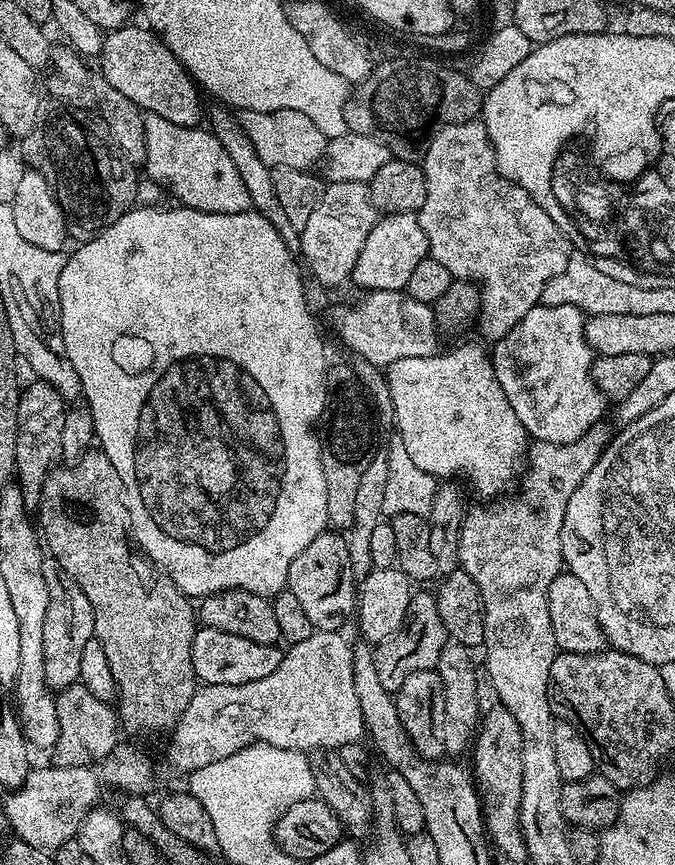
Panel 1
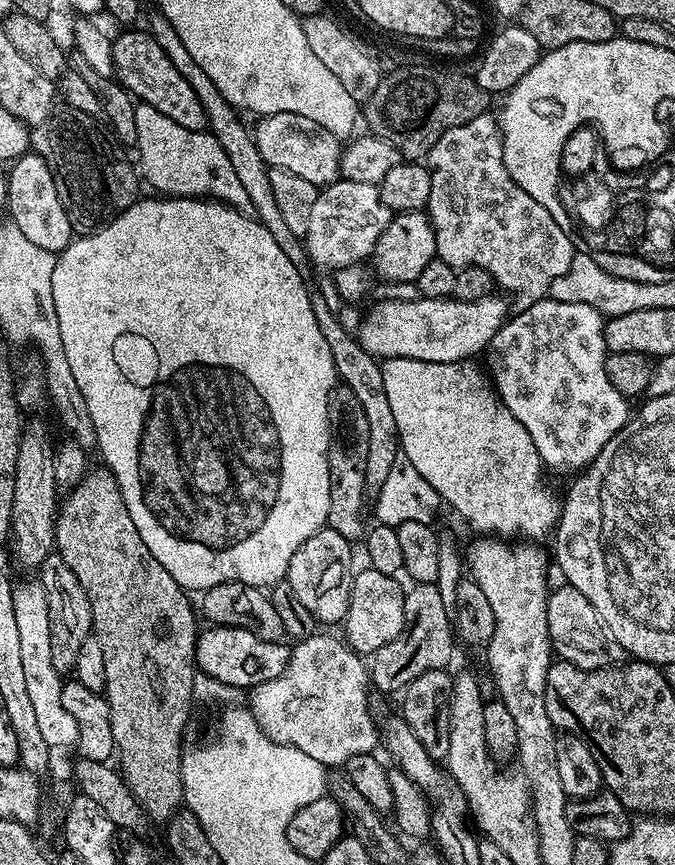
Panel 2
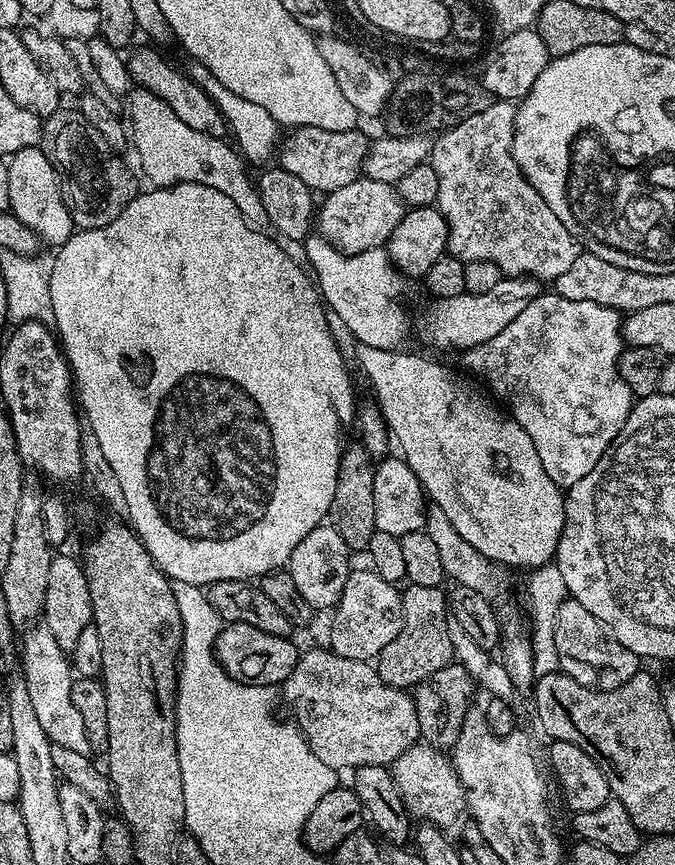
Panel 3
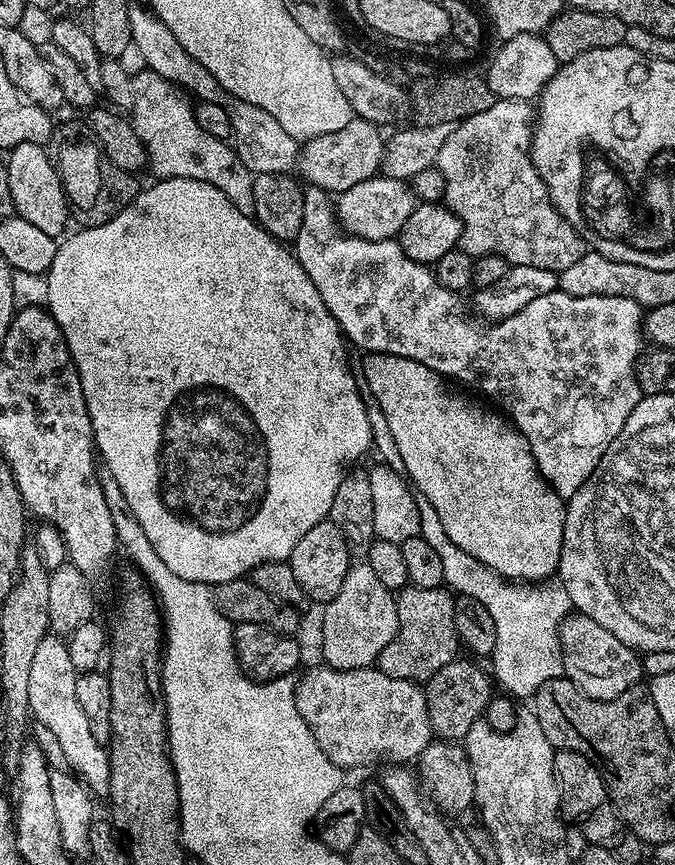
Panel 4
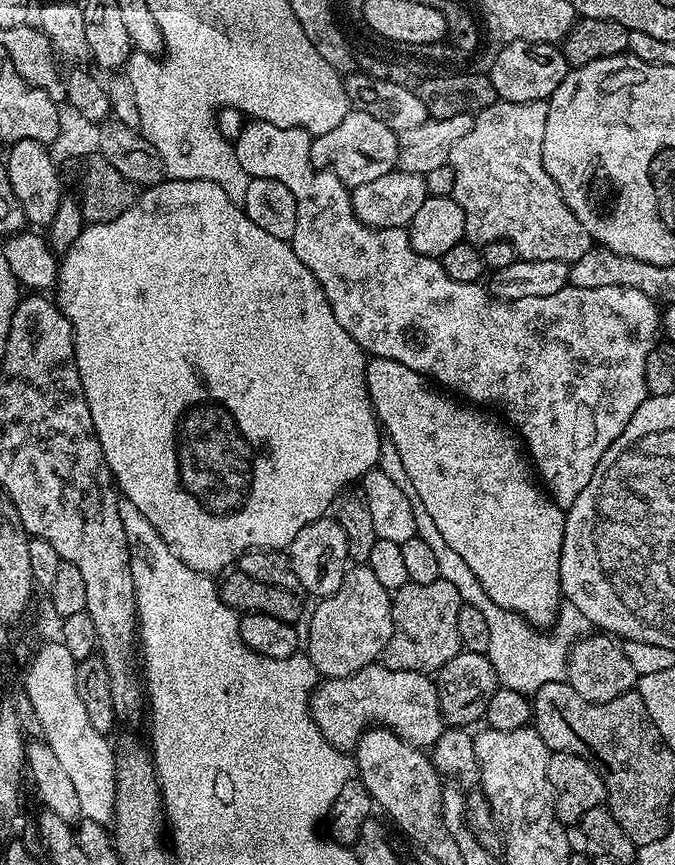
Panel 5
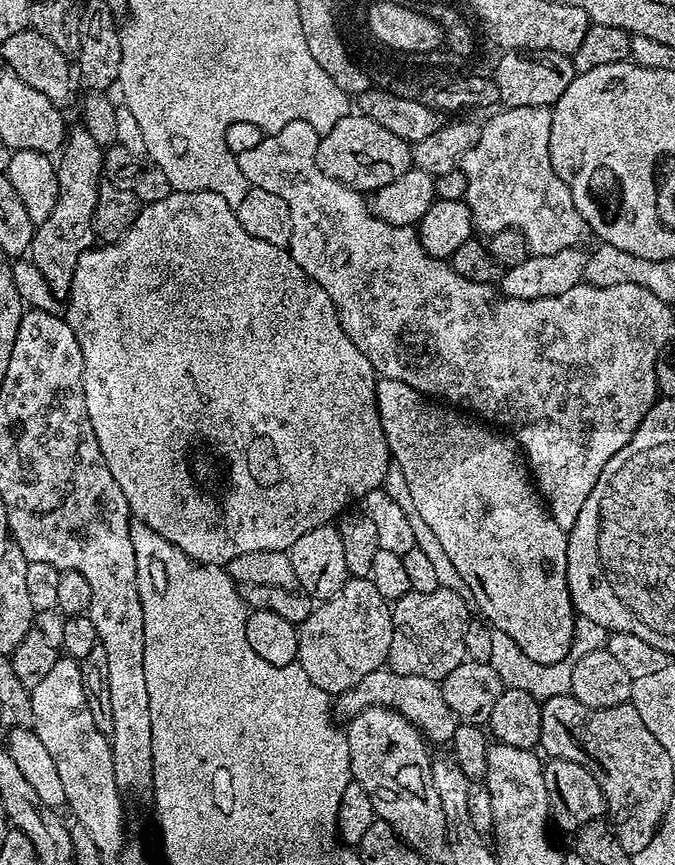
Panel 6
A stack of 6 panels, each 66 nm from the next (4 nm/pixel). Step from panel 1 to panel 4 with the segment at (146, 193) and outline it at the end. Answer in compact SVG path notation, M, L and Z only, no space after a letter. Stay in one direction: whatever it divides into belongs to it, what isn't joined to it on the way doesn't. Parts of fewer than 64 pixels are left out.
M138 71L132 77L134 106L130 119L138 138L144 143L148 154L147 167L152 168L153 177L194 178L218 186L242 214L252 216L254 210L253 173L236 157L231 143L214 138L196 121L193 105L188 105L189 97L171 80L164 80L157 72Z

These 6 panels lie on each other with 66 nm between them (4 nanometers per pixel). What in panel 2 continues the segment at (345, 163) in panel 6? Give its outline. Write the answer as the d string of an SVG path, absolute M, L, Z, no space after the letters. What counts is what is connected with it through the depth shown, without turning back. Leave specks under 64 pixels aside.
M270 114L259 117L255 122L256 145L269 168L290 170L290 174L298 174L298 178L306 178L306 182L314 182L318 186L327 186L341 179L341 137L330 134L330 130L302 114Z

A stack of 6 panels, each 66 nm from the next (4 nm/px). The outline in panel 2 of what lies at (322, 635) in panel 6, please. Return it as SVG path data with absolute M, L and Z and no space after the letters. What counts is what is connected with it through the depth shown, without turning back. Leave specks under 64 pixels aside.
M371 566L365 567L365 572L357 571L353 575L350 606L342 621L348 647L361 654L371 654L386 646L386 642L398 638L404 629L405 589L400 588L400 582L397 577L378 574Z

